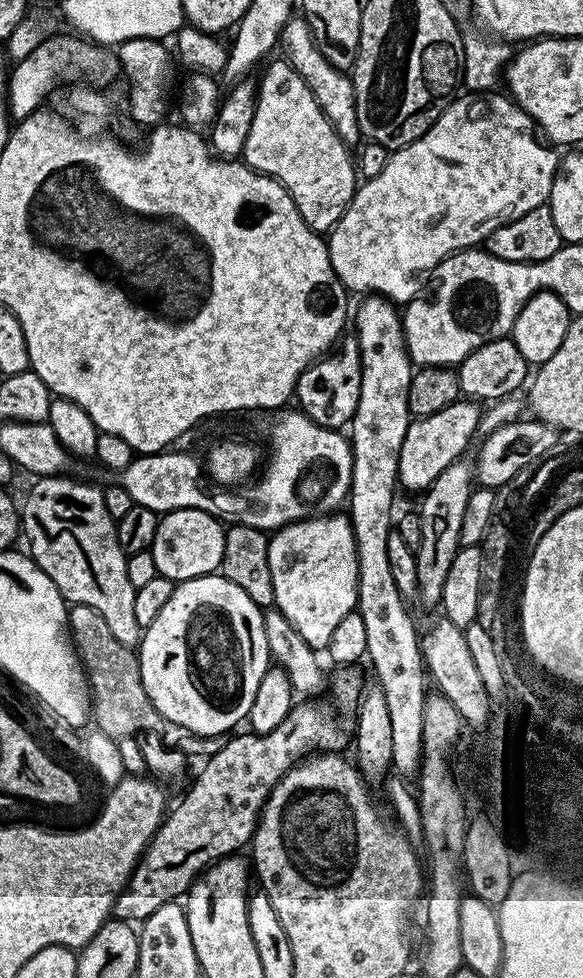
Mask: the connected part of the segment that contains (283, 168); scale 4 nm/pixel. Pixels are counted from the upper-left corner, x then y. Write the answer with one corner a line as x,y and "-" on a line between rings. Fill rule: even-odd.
276,59
258,80
254,122
250,122
250,134
246,134
242,160
255,172
277,180
291,194
306,223
324,234
348,208
358,187
358,169
353,153
348,153
349,145
338,138
326,114
322,114
310,86
302,82
287,60

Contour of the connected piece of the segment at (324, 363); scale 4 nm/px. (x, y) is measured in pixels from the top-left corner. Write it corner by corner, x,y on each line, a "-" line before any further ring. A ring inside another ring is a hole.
355,338
337,340
329,351
305,372
299,373
294,380
294,400
299,411
306,413
313,422
323,428
340,430
351,425
354,410
358,410
358,394
361,390
362,366

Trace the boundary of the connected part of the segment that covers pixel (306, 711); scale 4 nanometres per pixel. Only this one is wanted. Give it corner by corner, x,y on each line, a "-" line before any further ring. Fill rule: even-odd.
297,703
288,711
286,718
282,718
282,722
274,726
274,730
247,735
233,735
225,739
222,750
218,750
218,754
209,756
203,761
204,769
197,774
196,781
189,786
188,793
181,798
180,805
173,812
171,809
165,815
160,828
148,843
147,850
140,855
140,860
132,871
132,879
116,899
116,905
112,907
112,916
115,919
142,922
150,918
150,914
154,914
154,910
160,909
161,906
179,901
201,872
205,872
217,860
239,853
241,851
239,848
243,844
245,847
251,841
256,829
256,821
260,819
260,812
264,809
269,794
293,766
309,754
335,753
344,744
344,736
340,733
339,726
316,704

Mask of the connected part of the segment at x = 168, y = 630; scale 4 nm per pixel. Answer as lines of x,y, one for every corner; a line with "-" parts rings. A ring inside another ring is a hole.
219,574
179,581
174,594
170,594
170,602
166,602
166,607
158,613
158,618
154,618
154,622
150,622
150,626
143,629
138,645
138,659
142,686
150,698
150,702
154,702
158,714
162,714
162,718
166,718
199,736
224,736
233,731
231,728
235,724
243,725
247,721
250,706
254,706
254,694
258,694
258,682
262,682
262,678
270,666
266,630
264,629
264,612
254,602
250,602
250,598
240,587
234,586
234,582
230,582

